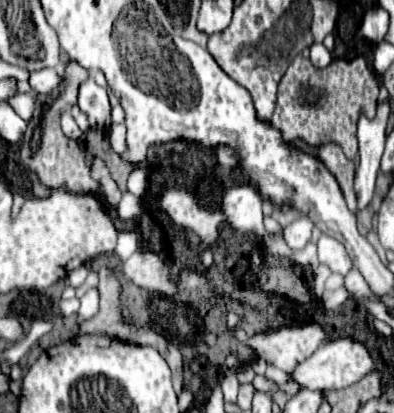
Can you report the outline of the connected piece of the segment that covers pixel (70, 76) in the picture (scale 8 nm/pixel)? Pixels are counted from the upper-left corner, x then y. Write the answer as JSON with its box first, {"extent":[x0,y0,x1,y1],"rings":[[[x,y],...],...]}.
{"extent":[62,62,88,88],"rings":[[[70,62],[70,66],[64,70],[64,86],[62,88],[78,88],[78,84],[86,78],[88,78],[88,70],[78,66],[76,62]]]}

